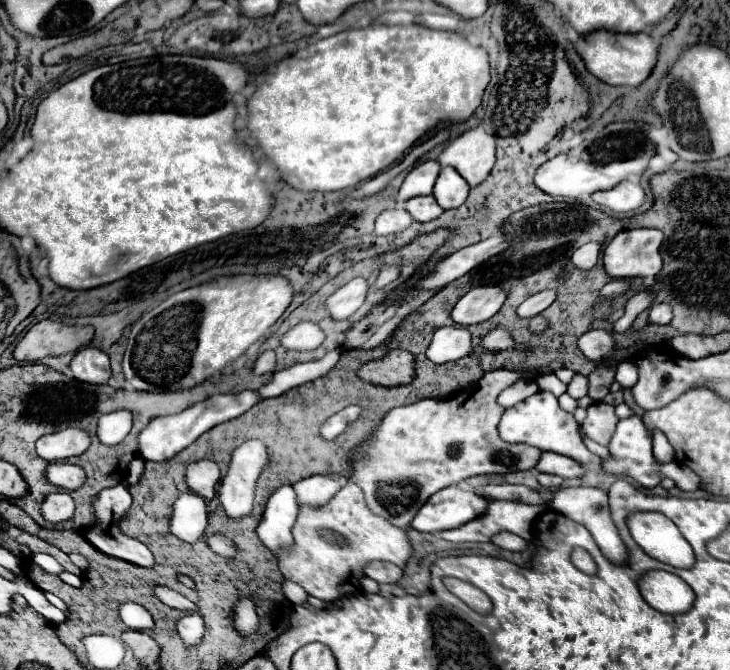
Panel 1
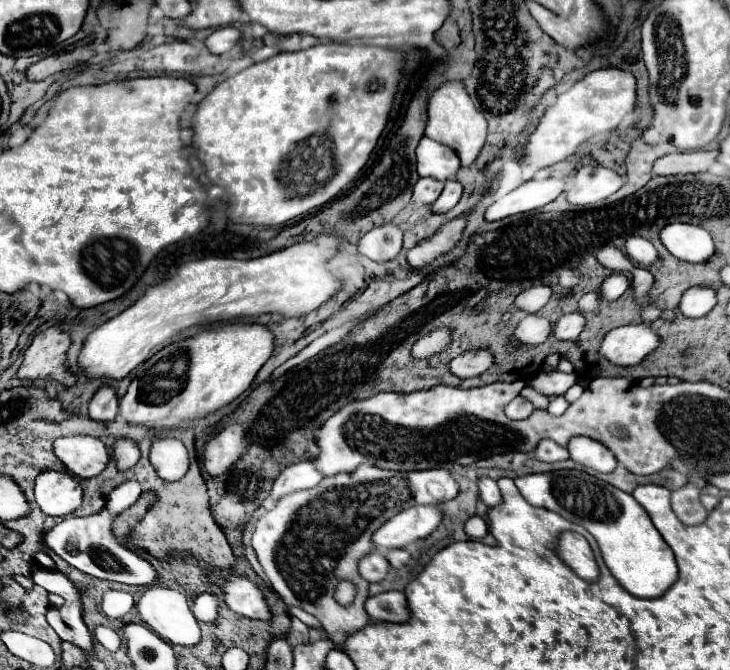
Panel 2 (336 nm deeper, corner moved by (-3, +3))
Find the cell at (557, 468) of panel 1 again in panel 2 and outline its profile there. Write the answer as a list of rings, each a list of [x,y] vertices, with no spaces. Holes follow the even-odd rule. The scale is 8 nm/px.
[[[575,436],[567,444],[567,450],[571,460],[597,472],[613,472],[617,468],[617,458],[611,454],[611,450],[593,438]]]

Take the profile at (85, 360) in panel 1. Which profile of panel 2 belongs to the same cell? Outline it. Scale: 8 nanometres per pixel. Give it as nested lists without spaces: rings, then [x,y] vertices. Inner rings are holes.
[[[101,386],[89,402],[89,418],[95,422],[113,422],[117,418],[117,396],[113,388]]]

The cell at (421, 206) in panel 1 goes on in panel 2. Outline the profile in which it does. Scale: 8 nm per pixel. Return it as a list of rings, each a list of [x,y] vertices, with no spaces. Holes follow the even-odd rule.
[[[419,178],[413,188],[413,202],[421,204],[433,204],[443,190],[443,182],[435,178]]]

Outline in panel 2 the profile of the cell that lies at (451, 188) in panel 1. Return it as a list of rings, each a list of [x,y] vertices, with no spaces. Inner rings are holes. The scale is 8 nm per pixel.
[[[447,180],[447,182],[445,182],[445,188],[443,188],[443,192],[441,192],[441,196],[433,202],[431,210],[433,210],[435,214],[443,214],[443,212],[447,214],[447,212],[459,202],[461,194],[463,194],[463,188],[459,186],[459,182]]]

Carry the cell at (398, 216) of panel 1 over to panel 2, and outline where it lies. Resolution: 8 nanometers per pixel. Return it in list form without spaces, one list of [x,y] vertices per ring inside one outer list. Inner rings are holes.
[[[383,224],[367,232],[359,242],[359,252],[375,262],[393,260],[403,246],[403,230],[393,224]]]

